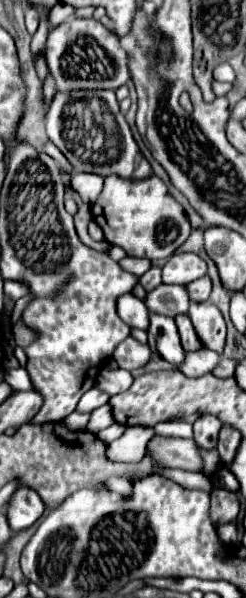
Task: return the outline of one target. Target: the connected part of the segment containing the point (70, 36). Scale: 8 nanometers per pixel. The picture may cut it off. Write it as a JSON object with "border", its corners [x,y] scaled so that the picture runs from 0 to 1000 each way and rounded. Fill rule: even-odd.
{"border":[[[285,32],[195,55],[195,72],[179,85],[195,119],[228,135],[228,152],[309,152],[309,149],[455,149],[512,142],[528,135],[520,122],[520,89],[488,79],[488,65],[455,62],[423,42],[390,32]]]}

